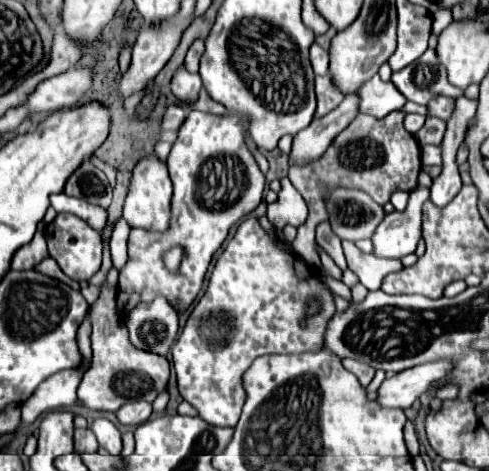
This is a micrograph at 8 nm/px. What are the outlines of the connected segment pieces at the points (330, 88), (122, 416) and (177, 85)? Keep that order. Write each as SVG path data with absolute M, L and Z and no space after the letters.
M319 76L319 78L315 78L315 94L317 94L315 118L317 118L317 116L325 116L325 114L331 112L333 108L337 108L337 104L343 100L343 94L335 88L335 84L331 82L329 76Z
M129 402L125 406L121 406L117 412L115 412L117 420L121 424L131 424L131 426L139 426L143 424L145 420L151 418L151 404L149 402Z
M183 66L175 72L171 80L171 92L177 98L177 104L193 104L201 90L201 76L189 74Z

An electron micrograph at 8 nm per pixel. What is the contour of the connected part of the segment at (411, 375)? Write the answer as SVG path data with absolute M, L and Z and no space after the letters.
M441 360L393 374L391 378L385 378L383 384L379 386L375 402L381 404L383 408L405 410L431 386L431 382L443 378L451 368L453 368L451 362Z

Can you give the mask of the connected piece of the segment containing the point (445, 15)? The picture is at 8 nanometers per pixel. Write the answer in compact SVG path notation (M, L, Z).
M439 8L435 14L433 14L433 32L439 34L443 28L447 28L451 24L451 10L443 10Z

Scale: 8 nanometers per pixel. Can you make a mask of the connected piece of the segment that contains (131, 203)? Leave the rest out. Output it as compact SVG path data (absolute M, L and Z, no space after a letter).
M155 154L141 158L129 180L129 190L123 206L123 218L131 224L131 228L145 228L145 230L157 230L163 232L169 226L171 216L171 180L165 162L161 162Z

